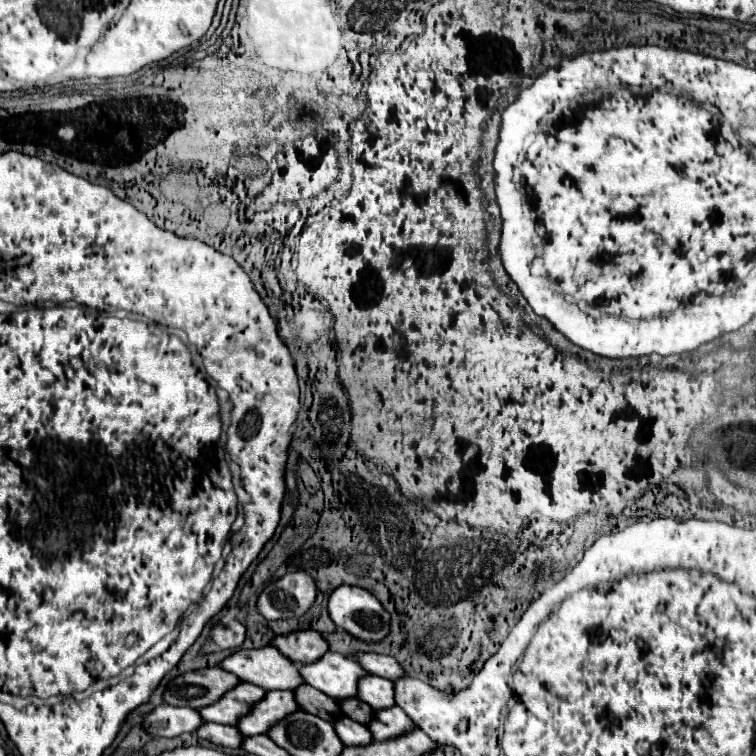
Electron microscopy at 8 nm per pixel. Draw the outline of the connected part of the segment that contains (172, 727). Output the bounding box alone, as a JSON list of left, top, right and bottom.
[142,706,204,738]

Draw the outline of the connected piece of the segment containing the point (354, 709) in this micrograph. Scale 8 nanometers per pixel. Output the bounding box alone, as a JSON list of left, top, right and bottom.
[338,698,374,724]

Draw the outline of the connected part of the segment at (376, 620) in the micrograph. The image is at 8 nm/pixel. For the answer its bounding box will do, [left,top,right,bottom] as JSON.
[328,586,390,642]

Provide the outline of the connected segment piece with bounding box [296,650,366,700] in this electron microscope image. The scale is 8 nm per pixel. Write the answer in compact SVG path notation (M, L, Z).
M330 650L320 660L316 660L316 664L296 664L296 668L306 684L314 686L316 690L320 690L326 696L336 698L336 700L356 696L356 682L360 676L366 676L366 672L360 668L360 664L356 664L356 660L346 658L338 652L330 652Z

